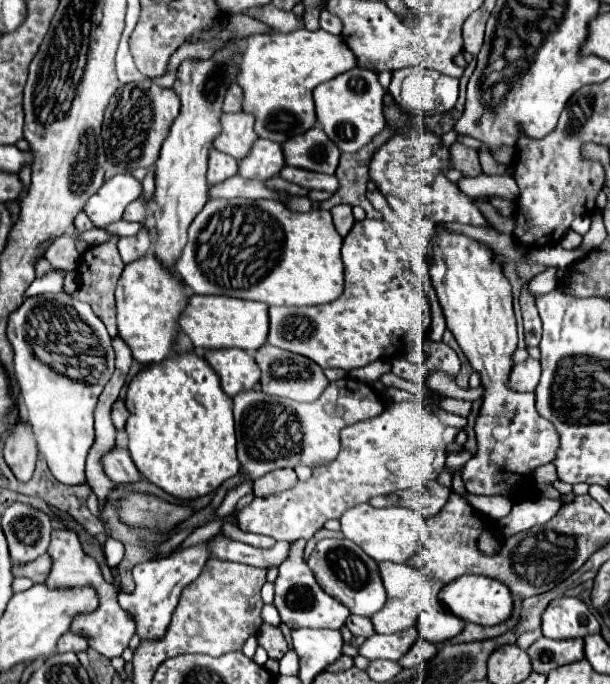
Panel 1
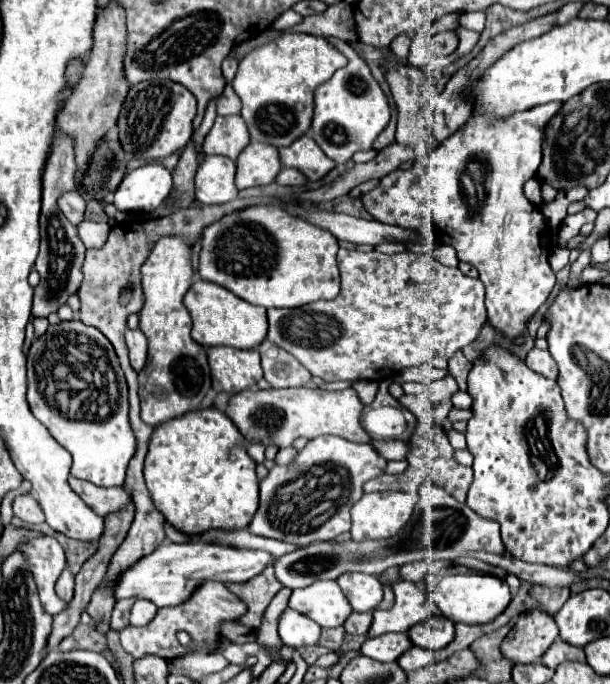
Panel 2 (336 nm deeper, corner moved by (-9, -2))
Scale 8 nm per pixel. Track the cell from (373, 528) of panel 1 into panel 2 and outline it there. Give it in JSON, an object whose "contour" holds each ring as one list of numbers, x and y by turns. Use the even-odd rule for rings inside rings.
{"contour":[[364,493,362,501,358,501,354,509,350,509,352,539,364,541,394,537,398,529,402,529,402,525,406,525,406,521,410,519,416,503,416,493]]}

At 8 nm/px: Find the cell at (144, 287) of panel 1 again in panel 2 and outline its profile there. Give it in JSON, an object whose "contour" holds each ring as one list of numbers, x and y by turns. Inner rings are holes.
{"contour":[[140,329,136,331,126,331,126,347,128,347,128,357,130,365,134,371,142,371,146,363,146,351,148,351,148,341]]}

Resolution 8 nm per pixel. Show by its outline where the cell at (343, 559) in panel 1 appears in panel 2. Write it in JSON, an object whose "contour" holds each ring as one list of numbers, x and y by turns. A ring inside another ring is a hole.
{"contour":[[344,573,338,577,338,585,344,591,354,611,374,611,382,601,382,583,368,573]]}

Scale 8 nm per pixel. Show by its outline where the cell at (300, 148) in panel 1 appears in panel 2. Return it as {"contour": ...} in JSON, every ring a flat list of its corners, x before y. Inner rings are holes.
{"contour":[[302,135,290,147,280,149,280,161,284,167,292,167,304,173,308,181,320,181,336,165,308,135]]}

